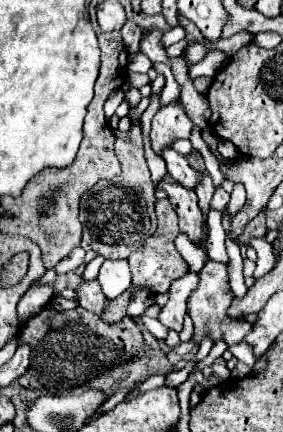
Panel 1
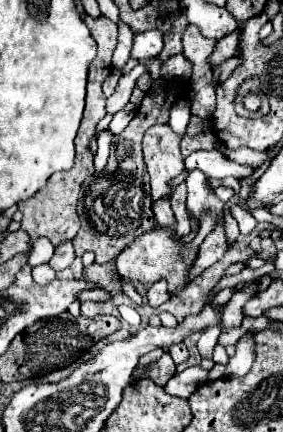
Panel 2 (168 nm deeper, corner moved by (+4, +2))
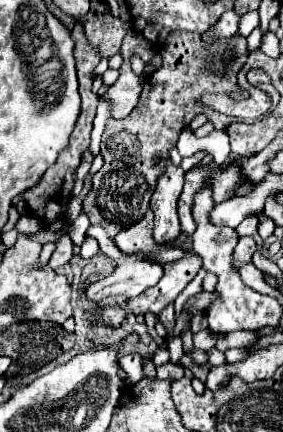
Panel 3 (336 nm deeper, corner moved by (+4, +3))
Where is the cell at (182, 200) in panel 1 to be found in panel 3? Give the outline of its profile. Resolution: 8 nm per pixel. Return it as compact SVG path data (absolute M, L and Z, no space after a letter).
M232 159L222 165L206 163L206 165L198 165L186 171L184 191L178 201L182 233L192 235L196 229L190 209L194 205L194 193L198 193L198 189L204 189L208 185L210 189L214 189L214 203L222 203L226 199L246 195L250 193L250 189L254 189L254 185L242 185L242 189L238 189L238 181L242 181L242 167Z

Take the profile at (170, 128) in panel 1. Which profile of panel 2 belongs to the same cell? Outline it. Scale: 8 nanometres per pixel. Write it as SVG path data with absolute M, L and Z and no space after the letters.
M154 124L144 134L142 150L150 174L152 200L168 196L172 192L172 188L168 186L170 180L184 170L180 142L182 136L176 134L168 124Z

